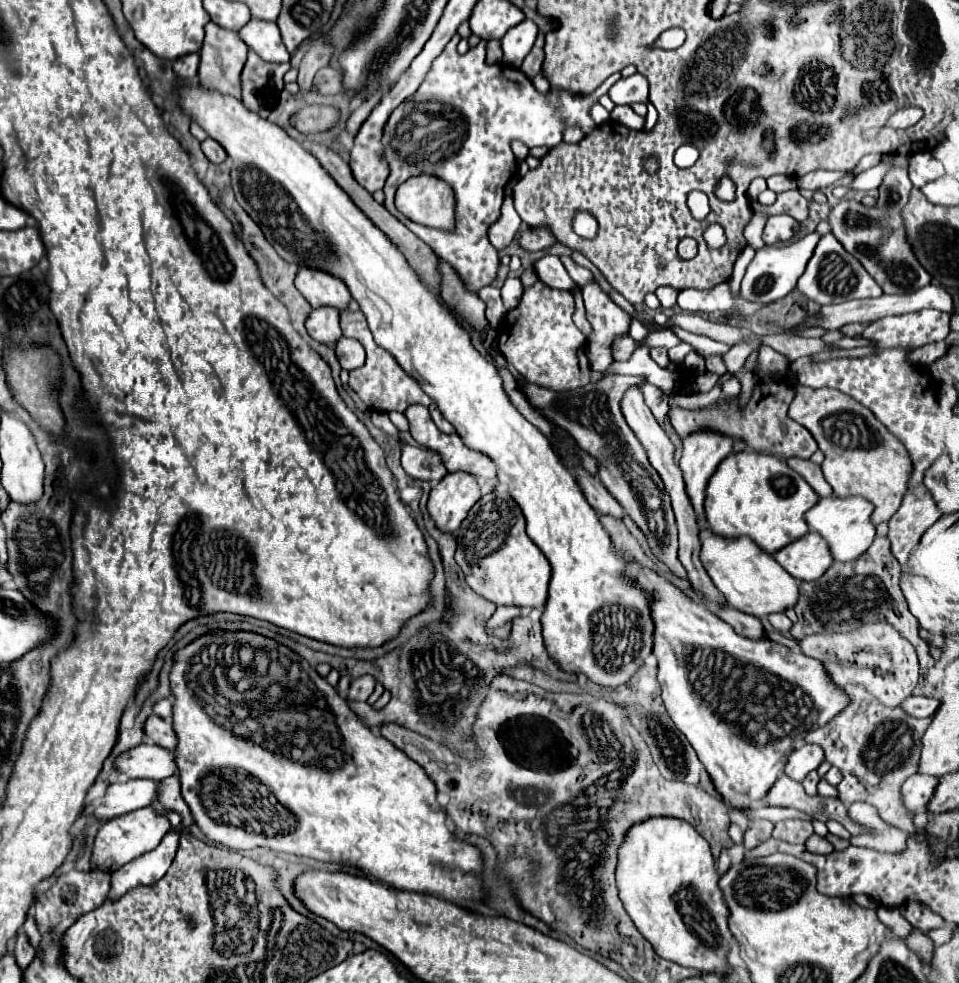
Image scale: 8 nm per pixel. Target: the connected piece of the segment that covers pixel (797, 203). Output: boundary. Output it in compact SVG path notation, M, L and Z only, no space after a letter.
M794 189L794 191L780 193L778 199L776 199L776 203L770 206L760 205L758 201L753 201L751 207L760 209L760 213L766 213L768 217L784 214L794 217L796 221L804 221L808 217L808 203L810 201L804 199L798 189Z

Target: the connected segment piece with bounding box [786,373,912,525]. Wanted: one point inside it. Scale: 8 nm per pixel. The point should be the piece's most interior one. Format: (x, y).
(863, 458)

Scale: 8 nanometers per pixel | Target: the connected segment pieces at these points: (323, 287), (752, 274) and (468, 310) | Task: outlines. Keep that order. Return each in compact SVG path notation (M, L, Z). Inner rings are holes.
M302 267L296 275L296 289L306 297L306 301L318 309L318 307L336 307L336 309L348 309L352 297L338 281L336 277L330 277L328 273L318 273L318 269L306 269Z
M817 232L804 235L800 239L794 239L786 245L766 245L762 249L756 249L754 259L750 261L746 275L742 279L742 297L750 299L750 301L760 301L760 303L770 303L770 301L778 301L782 297L786 297L798 283L798 279L802 277L808 259L812 257L812 251L816 247L820 239Z
M438 257L438 273L440 273L440 293L444 297L444 301L456 309L458 315L462 315L462 319L478 333L484 335L484 349L490 353L490 357L494 359L496 365L500 365L502 369L508 367L508 359L498 353L494 349L496 345L496 329L488 323L484 311L486 311L486 303L478 297L476 291L468 291L464 281L460 279L460 275L450 269L450 265L446 265L446 261L442 257Z

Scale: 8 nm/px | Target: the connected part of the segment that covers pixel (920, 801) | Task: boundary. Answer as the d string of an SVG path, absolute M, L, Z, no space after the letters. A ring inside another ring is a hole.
M920 773L914 777L908 777L906 783L902 785L902 797L906 801L906 807L910 811L926 809L926 805L934 797L936 787L938 787L938 777L920 775Z

